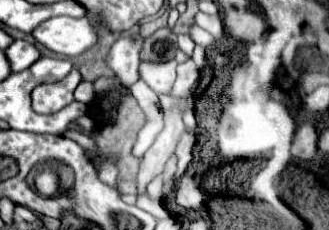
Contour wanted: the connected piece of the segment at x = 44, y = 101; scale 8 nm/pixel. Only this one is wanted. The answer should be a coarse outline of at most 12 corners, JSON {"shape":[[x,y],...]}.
{"shape":[[79,67],[71,75],[33,91],[35,113],[57,113],[73,101],[81,81]]}

